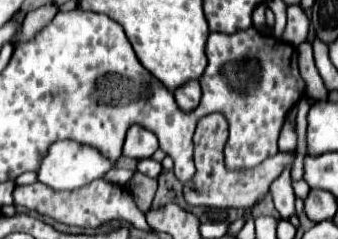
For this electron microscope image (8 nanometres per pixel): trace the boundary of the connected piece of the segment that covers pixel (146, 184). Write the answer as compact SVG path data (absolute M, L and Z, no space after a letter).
M136 172L136 176L130 180L128 188L130 188L130 192L134 194L134 200L138 202L138 208L140 208L142 212L148 212L150 206L152 206L154 192L156 192L156 180Z

